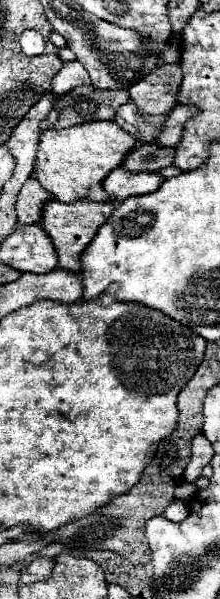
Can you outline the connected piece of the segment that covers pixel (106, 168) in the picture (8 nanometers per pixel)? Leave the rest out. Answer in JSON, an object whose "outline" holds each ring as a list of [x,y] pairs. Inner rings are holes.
{"outline":[[[115,120],[87,122],[63,130],[47,128],[45,132],[41,132],[39,138],[33,176],[59,202],[75,202],[75,200],[105,202],[111,198],[101,188],[103,178],[123,162],[123,156],[131,152],[135,144],[137,140],[131,134],[127,134]]]}

